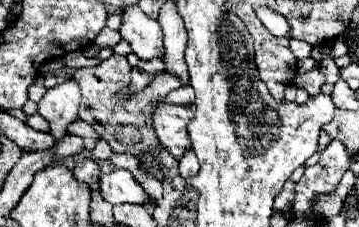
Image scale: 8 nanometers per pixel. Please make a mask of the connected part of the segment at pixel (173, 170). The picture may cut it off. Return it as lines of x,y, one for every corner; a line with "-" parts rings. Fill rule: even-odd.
118,54
110,56
108,60
104,60
102,64
94,66
94,68
78,68
74,72
74,80
78,82
80,92
82,92
80,118
86,120
110,144
110,148
114,152
132,154
132,156
152,154
152,160
162,170
162,176
174,178
174,176
178,176
178,160
174,160
172,154
160,146
158,136
152,128
152,112
154,112
156,102
162,100
168,92
180,88
182,82
178,84
174,78
170,78
170,74
162,72
162,76
158,76
158,80
152,80
152,84
148,84
138,94
138,98
134,98
130,104
114,104
114,94
130,84
130,70
132,68
130,68
126,56
118,56

